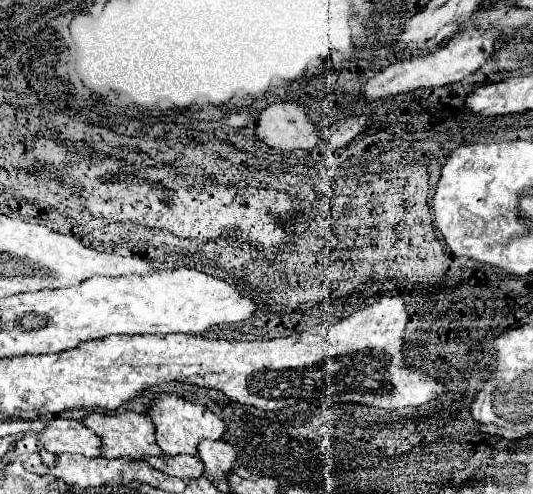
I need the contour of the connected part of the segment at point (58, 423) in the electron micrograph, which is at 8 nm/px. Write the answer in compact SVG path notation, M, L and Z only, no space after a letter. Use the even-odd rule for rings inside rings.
M49 418L45 430L35 432L35 436L41 440L41 446L53 454L71 452L71 454L83 454L89 458L101 456L99 436L95 436L93 430L89 430L77 420Z

